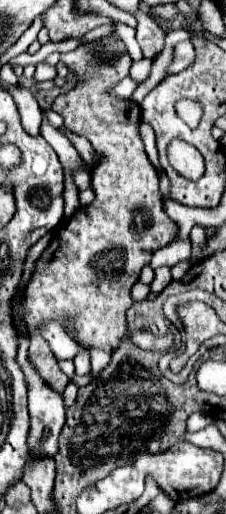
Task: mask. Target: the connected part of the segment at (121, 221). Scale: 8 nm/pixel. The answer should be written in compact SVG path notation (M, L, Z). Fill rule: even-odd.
M82 44L72 52L62 54L62 62L74 70L79 75L80 80L78 86L74 86L68 94L60 96L54 100L54 110L58 114L64 116L64 126L72 132L76 132L78 136L84 136L90 140L92 148L102 156L94 170L92 170L92 190L96 194L96 200L86 206L80 208L56 234L50 250L58 250L54 252L52 260L48 258L48 254L44 254L38 264L36 264L36 272L26 288L24 294L24 306L28 310L26 314L26 324L30 328L30 350L28 350L28 358L32 362L32 366L36 368L36 372L44 378L44 382L48 386L52 386L56 392L64 392L64 388L68 386L70 378L62 376L60 368L58 368L58 360L52 354L48 342L36 332L38 326L48 324L52 320L56 320L58 324L66 326L72 318L76 330L78 330L78 340L82 344L88 346L98 346L106 352L112 352L120 346L122 338L130 338L138 348L142 350L154 350L154 352L168 352L174 346L174 336L166 334L166 336L154 336L150 330L146 328L138 328L138 330L130 330L128 322L126 322L126 310L134 304L130 290L136 284L140 270L150 262L152 252L164 248L178 232L178 224L166 216L164 212L164 204L162 204L162 192L158 188L158 172L156 168L150 164L146 152L144 152L144 144L138 136L138 124L140 124L140 108L132 102L132 100L124 100L124 98L114 98L108 94L108 88L112 88L114 84L118 84L122 78L128 76L130 64L133 63L132 58L126 54L114 62L108 64L98 64L96 58L92 56L94 44Z

